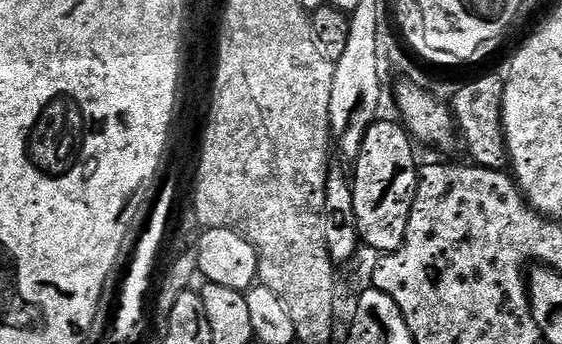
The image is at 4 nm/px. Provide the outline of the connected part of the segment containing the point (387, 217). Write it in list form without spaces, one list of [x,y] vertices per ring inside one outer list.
[[[376,120],[365,132],[365,140],[361,144],[361,152],[353,160],[355,174],[351,183],[353,192],[353,208],[357,212],[357,228],[364,247],[379,250],[380,255],[392,254],[403,247],[405,232],[409,224],[410,210],[413,208],[414,196],[419,187],[420,163],[415,163],[416,143],[398,121],[382,122]]]

